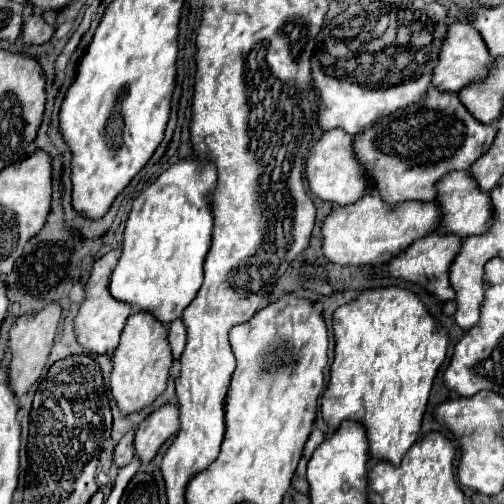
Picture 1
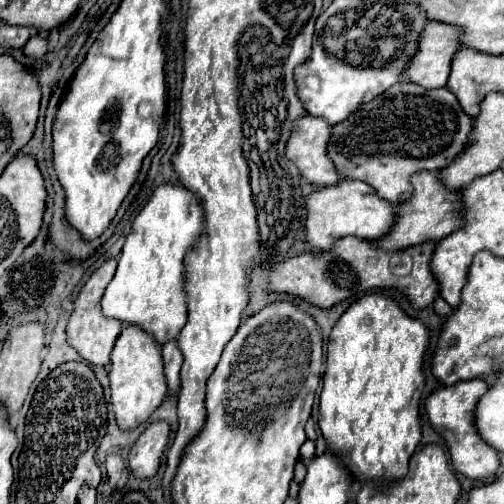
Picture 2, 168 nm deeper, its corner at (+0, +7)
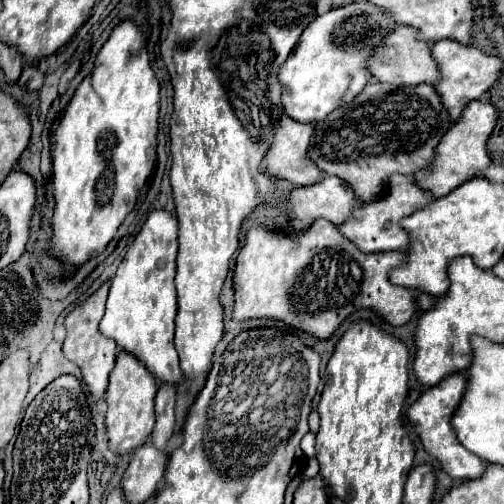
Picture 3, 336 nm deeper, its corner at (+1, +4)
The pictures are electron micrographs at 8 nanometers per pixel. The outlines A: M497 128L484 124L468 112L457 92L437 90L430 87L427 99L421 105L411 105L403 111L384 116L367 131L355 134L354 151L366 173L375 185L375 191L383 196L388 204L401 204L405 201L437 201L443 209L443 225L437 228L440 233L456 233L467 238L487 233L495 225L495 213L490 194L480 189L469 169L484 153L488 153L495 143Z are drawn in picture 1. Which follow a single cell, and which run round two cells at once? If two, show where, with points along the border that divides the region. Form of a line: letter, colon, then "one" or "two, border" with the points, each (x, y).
A: two, border (468, 169), (456, 168), (445, 174), (436, 183), (436, 200)

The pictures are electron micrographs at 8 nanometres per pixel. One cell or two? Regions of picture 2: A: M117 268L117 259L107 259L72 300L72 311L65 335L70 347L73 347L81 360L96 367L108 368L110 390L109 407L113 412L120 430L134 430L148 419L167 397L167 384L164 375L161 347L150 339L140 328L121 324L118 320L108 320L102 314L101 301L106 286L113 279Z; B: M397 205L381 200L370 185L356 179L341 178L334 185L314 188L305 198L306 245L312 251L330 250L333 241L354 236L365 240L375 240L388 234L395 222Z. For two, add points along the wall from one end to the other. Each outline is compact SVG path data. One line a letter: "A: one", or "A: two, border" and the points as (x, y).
A: two, border (123, 324), (110, 352), (108, 367)
B: one

